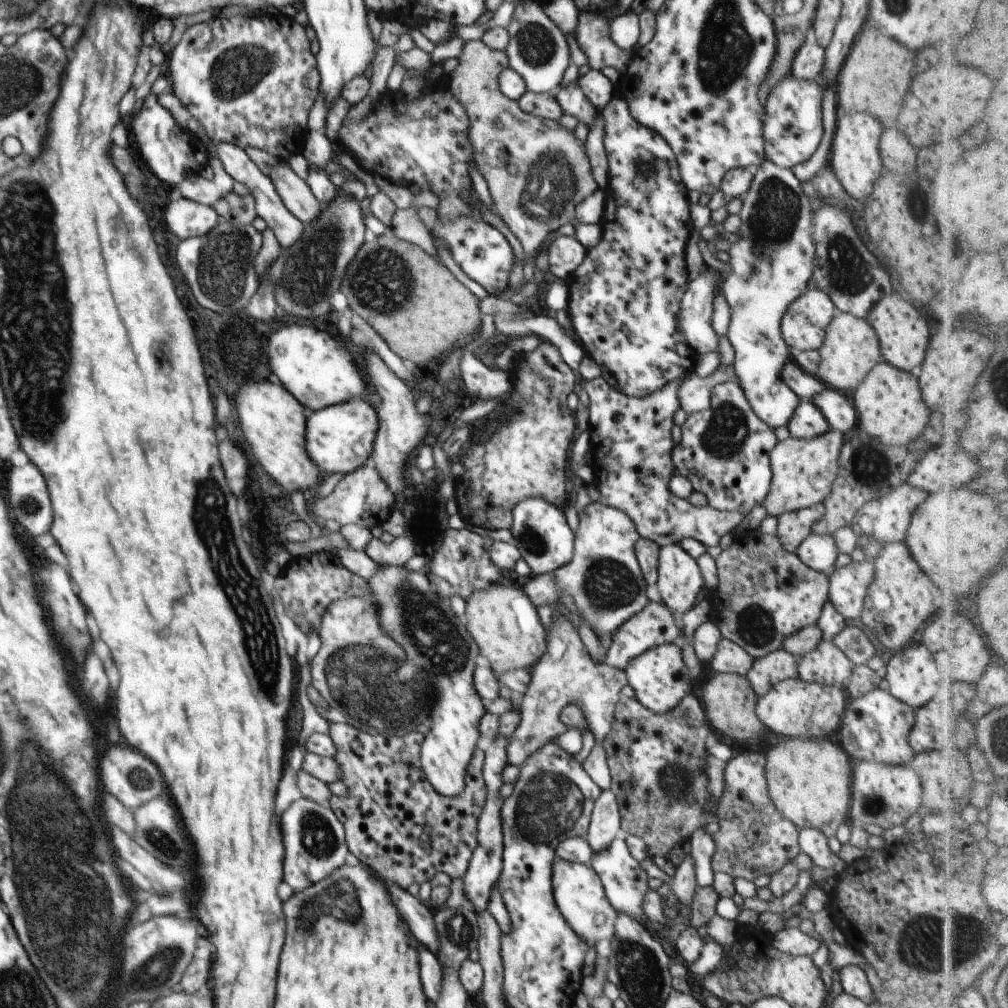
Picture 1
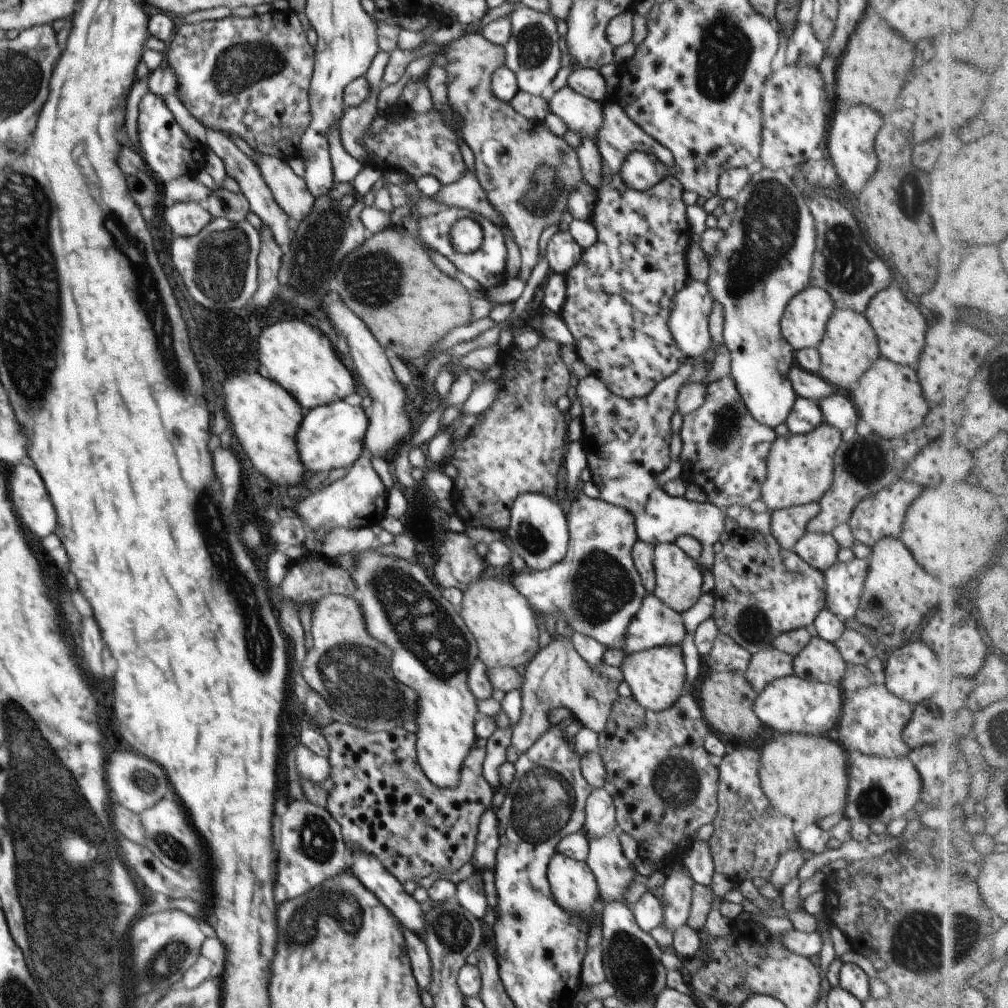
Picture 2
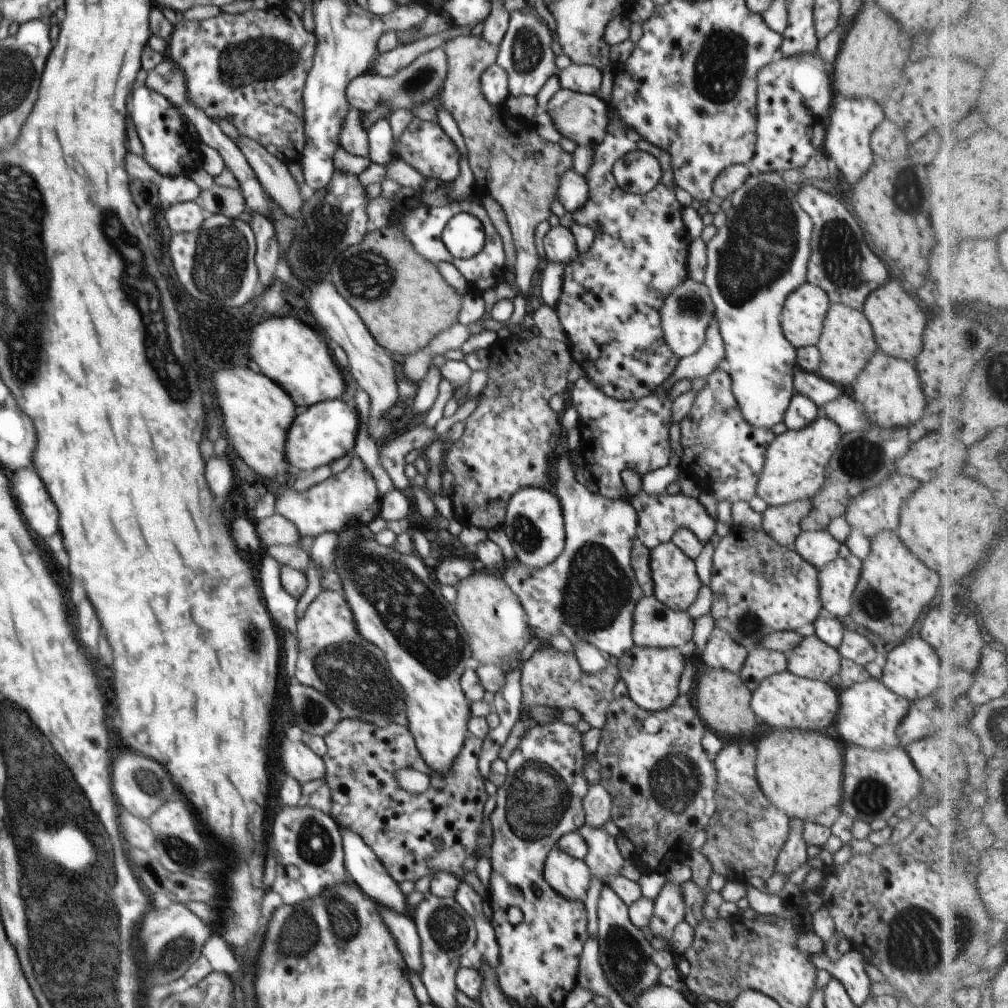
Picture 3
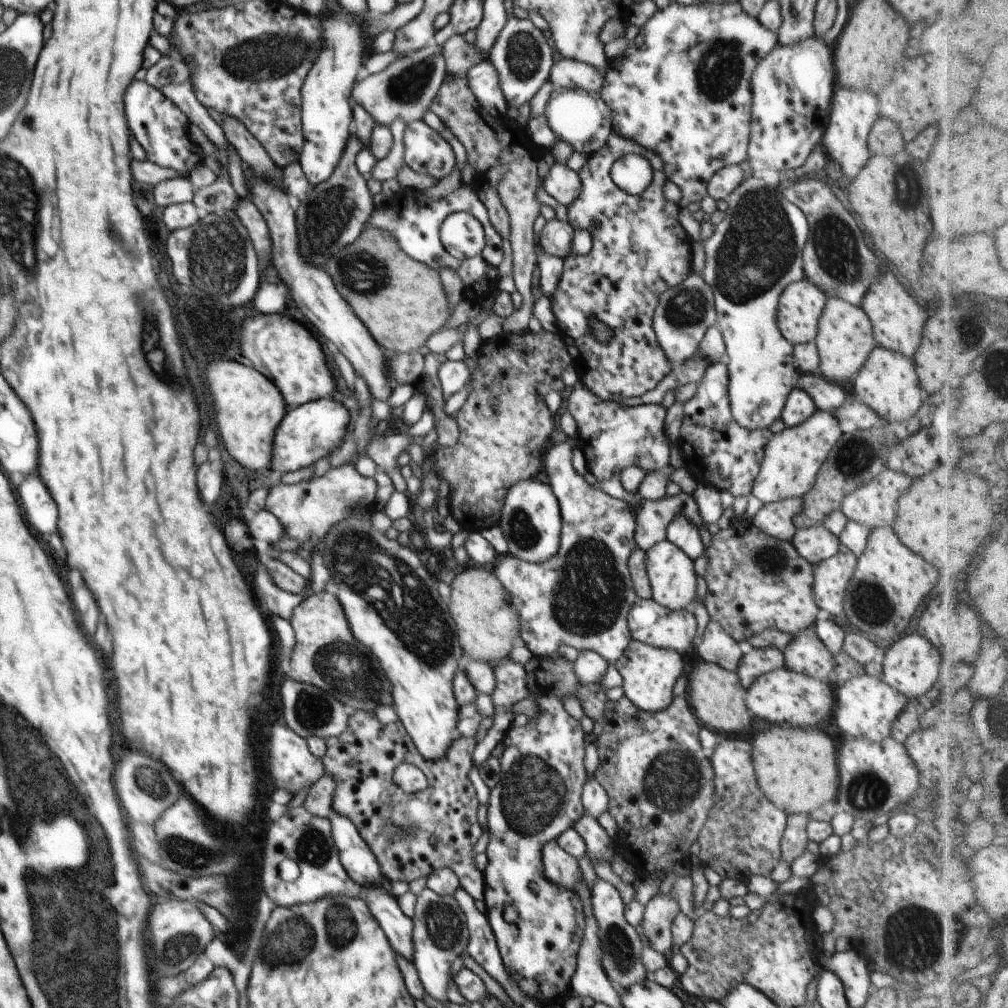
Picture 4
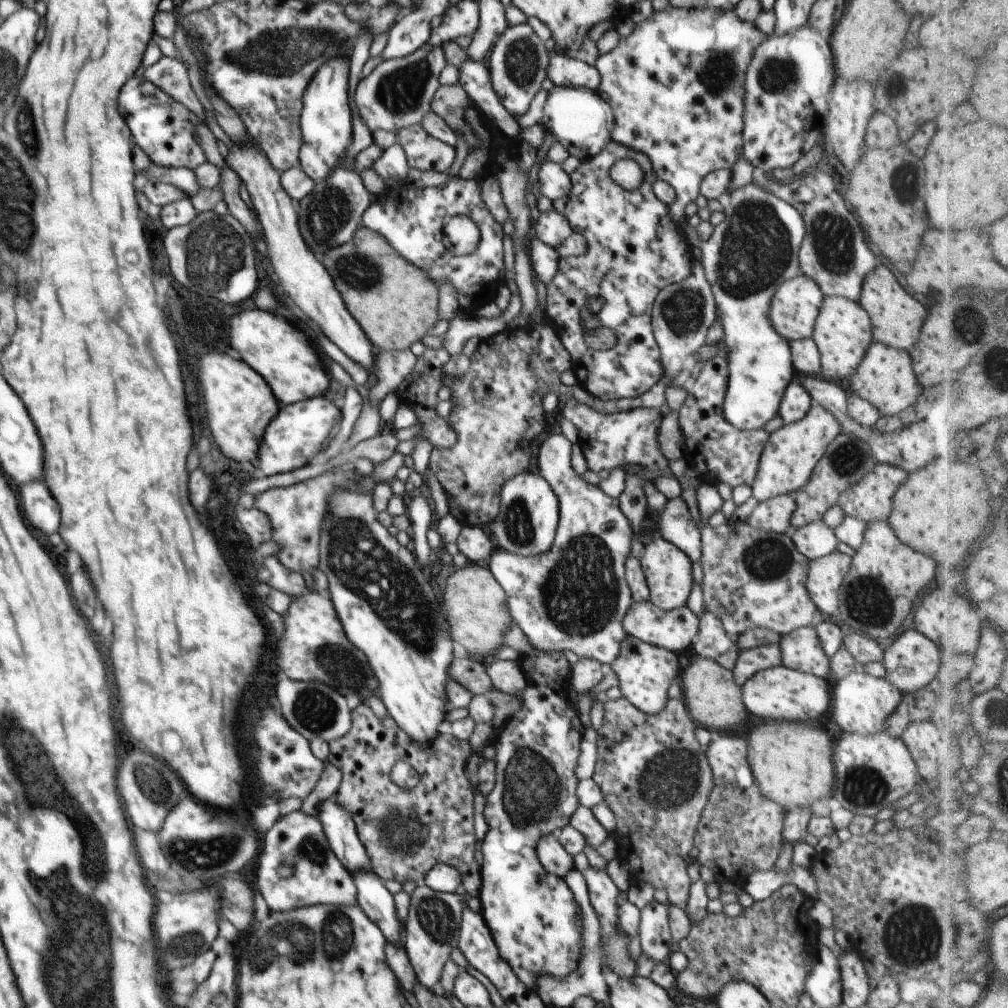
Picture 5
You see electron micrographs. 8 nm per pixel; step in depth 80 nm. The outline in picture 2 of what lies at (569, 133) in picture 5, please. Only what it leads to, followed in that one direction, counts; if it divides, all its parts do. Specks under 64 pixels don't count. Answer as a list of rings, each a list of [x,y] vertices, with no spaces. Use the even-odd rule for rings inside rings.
[[[564,86],[547,100],[552,114],[567,124],[568,131],[574,131],[584,138],[597,138],[603,121],[604,103],[586,98],[572,87]]]

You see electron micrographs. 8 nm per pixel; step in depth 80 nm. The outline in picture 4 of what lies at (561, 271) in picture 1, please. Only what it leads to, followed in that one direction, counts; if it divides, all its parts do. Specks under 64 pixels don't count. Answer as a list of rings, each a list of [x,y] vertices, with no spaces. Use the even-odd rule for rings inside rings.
[[[554,219],[548,221],[540,236],[539,248],[546,254],[560,257],[562,260],[572,253],[572,241],[575,229],[569,222]]]

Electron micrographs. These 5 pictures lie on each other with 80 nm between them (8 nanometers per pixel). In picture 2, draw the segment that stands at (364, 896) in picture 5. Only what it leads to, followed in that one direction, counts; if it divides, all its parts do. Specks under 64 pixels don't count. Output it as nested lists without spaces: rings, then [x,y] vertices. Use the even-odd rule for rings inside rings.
[[[403,928],[403,933],[413,975],[419,984],[419,988],[428,991],[432,984],[433,968],[425,940],[408,929]]]

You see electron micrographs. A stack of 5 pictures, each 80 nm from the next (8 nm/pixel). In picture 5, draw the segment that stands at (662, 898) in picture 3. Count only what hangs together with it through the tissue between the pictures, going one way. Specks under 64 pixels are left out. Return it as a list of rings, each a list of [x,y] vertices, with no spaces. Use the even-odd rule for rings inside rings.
[[[653,900],[641,910],[639,924],[641,950],[656,962],[667,962],[676,948],[669,927],[669,910],[672,904]]]

